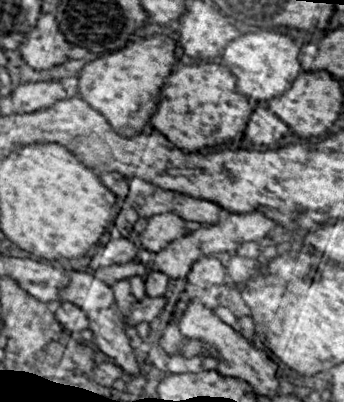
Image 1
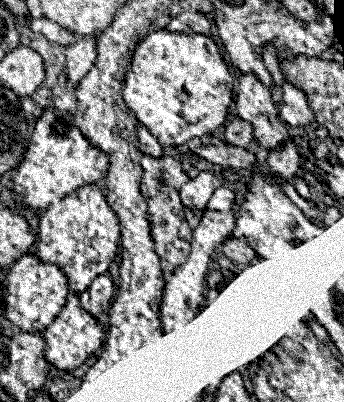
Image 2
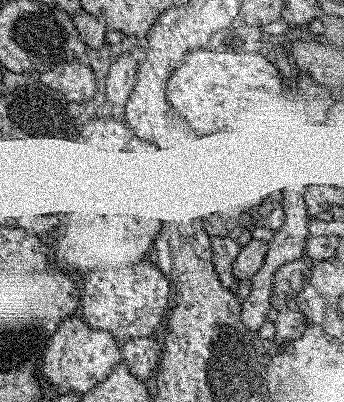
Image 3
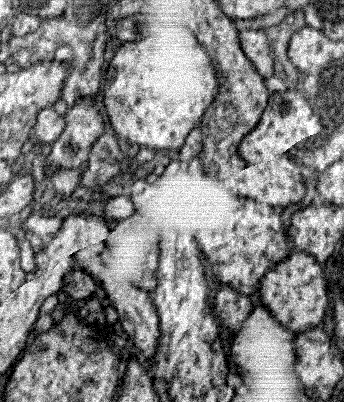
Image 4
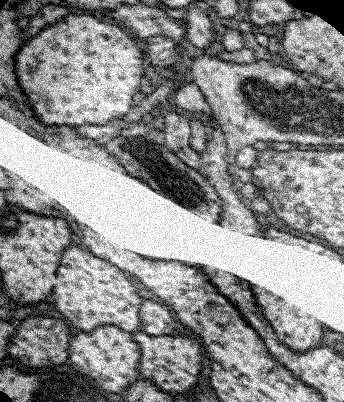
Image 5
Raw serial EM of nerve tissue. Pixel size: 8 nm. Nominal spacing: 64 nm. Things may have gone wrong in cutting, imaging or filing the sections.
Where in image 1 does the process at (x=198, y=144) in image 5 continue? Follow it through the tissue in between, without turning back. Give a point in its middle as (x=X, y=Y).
(x=157, y=285)

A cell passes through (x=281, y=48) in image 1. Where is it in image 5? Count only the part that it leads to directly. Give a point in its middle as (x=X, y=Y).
(x=109, y=355)

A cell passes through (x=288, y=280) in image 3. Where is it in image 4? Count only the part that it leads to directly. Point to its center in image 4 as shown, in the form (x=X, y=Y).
(x=79, y=285)

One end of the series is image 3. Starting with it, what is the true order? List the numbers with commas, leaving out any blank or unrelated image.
3, 1, 4, 2, 5

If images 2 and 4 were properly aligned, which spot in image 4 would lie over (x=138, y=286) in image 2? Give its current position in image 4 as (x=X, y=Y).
(x=185, y=302)

